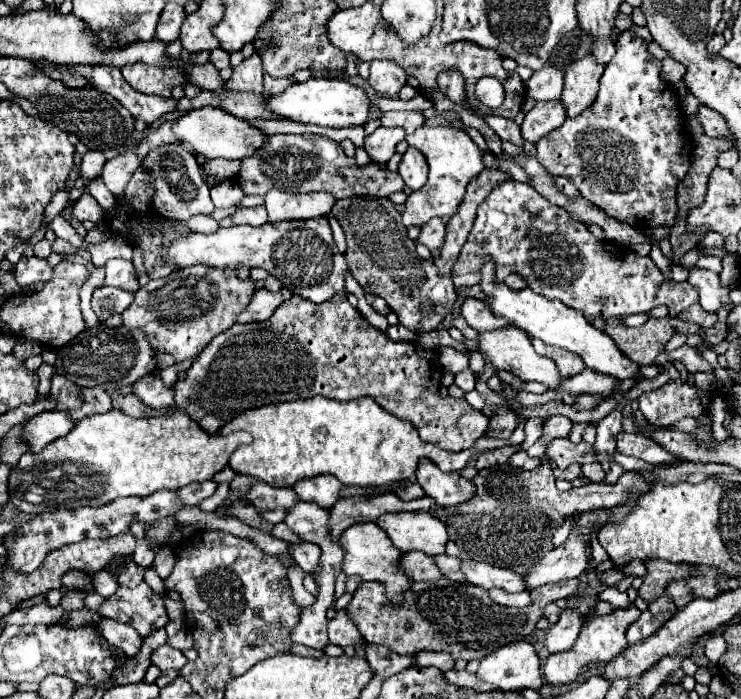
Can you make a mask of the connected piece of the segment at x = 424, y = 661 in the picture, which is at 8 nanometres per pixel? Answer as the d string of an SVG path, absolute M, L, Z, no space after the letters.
M420 652L416 654L412 666L420 666L420 668L436 666L438 670L450 670L454 666L454 658L446 652Z

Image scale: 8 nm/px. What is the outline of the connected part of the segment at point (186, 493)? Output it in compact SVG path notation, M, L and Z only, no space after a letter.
M202 482L202 484L190 484L188 488L178 490L178 498L184 502L184 506L198 506L204 498L212 496L218 488L216 482Z

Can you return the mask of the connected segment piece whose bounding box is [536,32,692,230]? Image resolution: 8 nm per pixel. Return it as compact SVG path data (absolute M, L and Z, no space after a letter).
M622 32L616 42L616 56L606 64L600 78L600 90L592 106L576 118L566 118L560 128L536 144L536 158L550 174L572 178L586 200L602 208L618 222L640 230L672 226L676 222L676 186L686 176L692 156L692 142L688 144L688 138L684 136L674 88L660 80L660 68L662 62L646 50L646 42L642 38L632 32Z

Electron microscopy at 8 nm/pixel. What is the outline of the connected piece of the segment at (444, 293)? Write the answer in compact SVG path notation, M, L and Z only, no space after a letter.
M484 168L476 178L470 180L466 188L466 196L458 208L458 212L450 218L446 230L446 244L442 248L440 258L422 260L416 254L414 242L408 238L406 228L400 220L398 210L390 202L390 198L372 198L372 196L354 196L336 200L332 214L338 218L344 236L346 236L346 260L350 274L358 280L366 294L376 294L386 300L386 304L396 312L402 326L416 332L418 336L438 328L448 312L454 310L458 300L454 284L452 284L452 266L466 242L466 236L474 224L476 208L490 194L492 186L508 176L496 168Z

